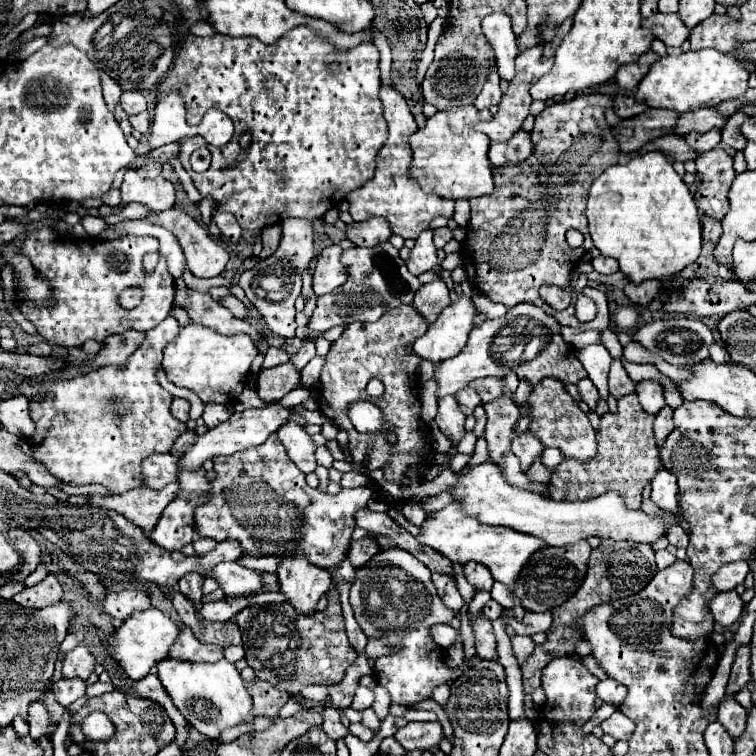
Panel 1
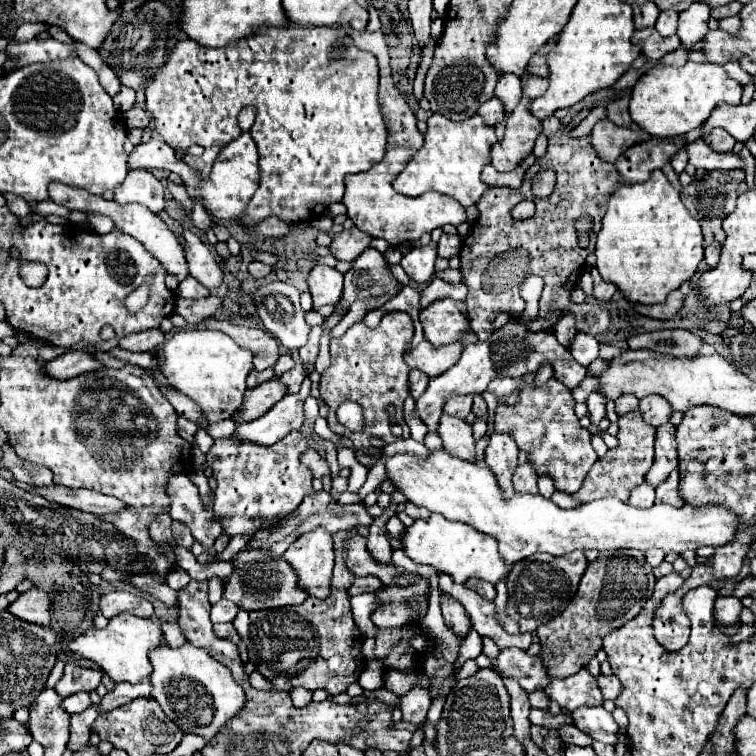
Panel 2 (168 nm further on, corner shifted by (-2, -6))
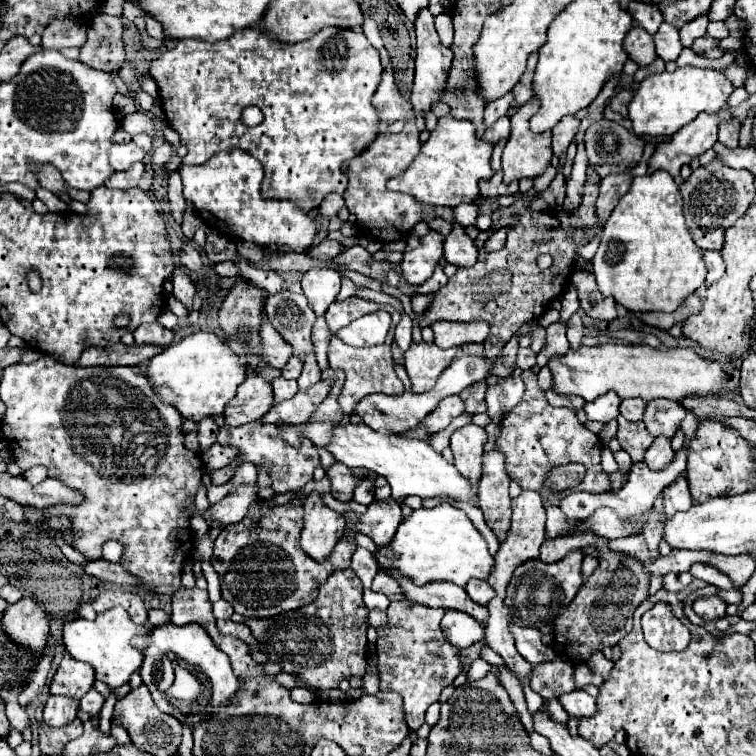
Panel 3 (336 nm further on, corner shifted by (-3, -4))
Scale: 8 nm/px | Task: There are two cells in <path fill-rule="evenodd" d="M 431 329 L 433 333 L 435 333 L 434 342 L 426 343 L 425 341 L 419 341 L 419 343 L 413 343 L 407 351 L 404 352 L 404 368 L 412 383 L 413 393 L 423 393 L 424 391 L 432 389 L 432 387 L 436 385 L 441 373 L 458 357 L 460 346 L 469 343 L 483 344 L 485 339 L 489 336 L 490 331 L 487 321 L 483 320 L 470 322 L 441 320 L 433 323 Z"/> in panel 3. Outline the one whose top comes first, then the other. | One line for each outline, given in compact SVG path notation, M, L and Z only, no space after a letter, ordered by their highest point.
M476 320L463 321L436 321L431 325L434 335L434 343L441 349L450 349L453 346L478 343L483 344L489 336L487 321Z
M434 342L413 343L404 352L404 368L412 383L413 393L429 391L441 373L458 357L460 346L441 349Z

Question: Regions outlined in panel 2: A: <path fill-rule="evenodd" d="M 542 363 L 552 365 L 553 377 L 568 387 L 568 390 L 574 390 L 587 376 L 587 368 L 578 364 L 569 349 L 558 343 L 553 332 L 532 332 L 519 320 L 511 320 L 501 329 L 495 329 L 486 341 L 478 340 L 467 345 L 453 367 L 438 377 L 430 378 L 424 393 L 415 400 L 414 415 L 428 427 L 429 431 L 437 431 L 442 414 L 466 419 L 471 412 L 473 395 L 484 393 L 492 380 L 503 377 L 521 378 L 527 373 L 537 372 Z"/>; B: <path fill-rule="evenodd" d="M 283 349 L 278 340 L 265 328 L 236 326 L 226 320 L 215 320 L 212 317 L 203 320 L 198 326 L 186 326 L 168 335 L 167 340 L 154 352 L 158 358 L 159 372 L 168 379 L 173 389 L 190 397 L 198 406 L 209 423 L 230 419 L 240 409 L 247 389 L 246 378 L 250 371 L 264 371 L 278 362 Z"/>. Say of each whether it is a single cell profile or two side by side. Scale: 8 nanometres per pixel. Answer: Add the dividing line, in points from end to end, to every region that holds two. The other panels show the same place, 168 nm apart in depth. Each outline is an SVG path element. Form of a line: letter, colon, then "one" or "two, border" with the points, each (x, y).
A: two, border (472, 396), (470, 394), (450, 396), (443, 403), (443, 413)
B: two, border (196, 327), (221, 330), (229, 335), (240, 346), (251, 353), (253, 367)

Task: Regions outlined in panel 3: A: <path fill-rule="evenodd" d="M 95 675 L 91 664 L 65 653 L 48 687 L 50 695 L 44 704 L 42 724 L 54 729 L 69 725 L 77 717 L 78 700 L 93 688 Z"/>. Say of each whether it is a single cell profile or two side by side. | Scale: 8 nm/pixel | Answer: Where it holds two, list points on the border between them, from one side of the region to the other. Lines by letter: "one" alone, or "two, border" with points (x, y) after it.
A: two, border (50, 694), (64, 694), (77, 700)

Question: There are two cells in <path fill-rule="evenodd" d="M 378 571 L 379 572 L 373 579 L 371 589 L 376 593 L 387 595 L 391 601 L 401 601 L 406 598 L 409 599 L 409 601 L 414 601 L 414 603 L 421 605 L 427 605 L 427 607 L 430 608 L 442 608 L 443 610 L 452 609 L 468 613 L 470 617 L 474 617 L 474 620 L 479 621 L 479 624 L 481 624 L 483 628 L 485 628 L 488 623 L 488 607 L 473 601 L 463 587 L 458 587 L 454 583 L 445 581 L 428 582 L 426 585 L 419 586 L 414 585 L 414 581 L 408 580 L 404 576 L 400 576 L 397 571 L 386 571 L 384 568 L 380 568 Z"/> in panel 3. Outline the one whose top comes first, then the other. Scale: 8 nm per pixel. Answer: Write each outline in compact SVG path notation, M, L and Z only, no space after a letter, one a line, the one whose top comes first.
M380 568L379 572L394 577L401 586L404 597L414 603L427 605L430 608L452 609L468 613L474 620L479 621L483 628L488 623L488 607L473 601L463 587L450 582L428 582L426 585L414 585L414 581L400 576L397 571L386 571Z
M378 572L372 584L371 589L373 589L373 591L387 595L391 601L401 601L406 598L397 580L395 580L394 577L386 575L386 573Z

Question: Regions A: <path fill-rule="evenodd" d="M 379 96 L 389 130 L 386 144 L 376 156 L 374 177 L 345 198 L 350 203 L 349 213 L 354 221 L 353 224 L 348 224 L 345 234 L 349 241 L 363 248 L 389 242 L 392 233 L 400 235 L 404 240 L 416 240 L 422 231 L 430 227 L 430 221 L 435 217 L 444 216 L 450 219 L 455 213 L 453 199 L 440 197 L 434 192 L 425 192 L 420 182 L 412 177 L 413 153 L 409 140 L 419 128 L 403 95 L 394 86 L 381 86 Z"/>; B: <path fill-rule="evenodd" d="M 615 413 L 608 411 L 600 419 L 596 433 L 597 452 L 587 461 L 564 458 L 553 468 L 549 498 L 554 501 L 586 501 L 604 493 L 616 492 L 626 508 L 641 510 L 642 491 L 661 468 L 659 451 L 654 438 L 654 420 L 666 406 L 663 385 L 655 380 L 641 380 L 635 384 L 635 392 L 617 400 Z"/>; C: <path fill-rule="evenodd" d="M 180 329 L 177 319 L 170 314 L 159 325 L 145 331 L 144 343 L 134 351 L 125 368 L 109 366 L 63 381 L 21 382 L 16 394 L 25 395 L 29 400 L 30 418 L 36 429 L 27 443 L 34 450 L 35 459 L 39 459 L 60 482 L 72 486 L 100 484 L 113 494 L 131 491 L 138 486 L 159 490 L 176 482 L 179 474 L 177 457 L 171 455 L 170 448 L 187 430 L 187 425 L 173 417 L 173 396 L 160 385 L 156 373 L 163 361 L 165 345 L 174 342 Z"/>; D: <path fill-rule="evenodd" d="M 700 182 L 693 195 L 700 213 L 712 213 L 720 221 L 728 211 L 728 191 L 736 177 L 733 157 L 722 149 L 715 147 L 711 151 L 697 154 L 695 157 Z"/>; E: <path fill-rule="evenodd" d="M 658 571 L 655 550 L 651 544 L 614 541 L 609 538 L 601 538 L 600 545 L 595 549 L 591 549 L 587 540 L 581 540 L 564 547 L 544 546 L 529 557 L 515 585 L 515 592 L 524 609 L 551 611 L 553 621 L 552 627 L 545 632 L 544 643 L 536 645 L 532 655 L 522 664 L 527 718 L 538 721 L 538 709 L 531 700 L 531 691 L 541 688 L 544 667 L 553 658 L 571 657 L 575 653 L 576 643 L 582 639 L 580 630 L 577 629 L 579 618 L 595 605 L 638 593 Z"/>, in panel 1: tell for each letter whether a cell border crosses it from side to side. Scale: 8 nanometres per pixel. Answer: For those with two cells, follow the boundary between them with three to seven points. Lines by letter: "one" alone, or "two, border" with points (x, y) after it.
A: two, border (354, 222), (378, 215), (389, 223), (389, 229), (392, 232)
B: two, border (636, 392), (641, 406), (654, 416)
C: two, border (169, 452), (151, 452), (141, 462), (139, 471), (142, 485)
D: one
E: two, border (592, 549), (587, 561), (587, 571), (580, 587), (572, 596), (551, 611)

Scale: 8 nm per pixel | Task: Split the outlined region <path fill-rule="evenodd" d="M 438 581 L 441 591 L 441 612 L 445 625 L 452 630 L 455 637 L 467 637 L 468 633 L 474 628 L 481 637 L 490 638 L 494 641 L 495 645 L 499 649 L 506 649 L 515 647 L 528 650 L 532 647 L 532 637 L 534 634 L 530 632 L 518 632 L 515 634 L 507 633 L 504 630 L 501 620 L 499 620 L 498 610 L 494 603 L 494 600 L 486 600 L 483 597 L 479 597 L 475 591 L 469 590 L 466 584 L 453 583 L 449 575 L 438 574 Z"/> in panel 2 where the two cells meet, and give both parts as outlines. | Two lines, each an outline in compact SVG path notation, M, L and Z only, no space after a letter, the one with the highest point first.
M438 574L438 581L443 594L451 595L464 606L473 628L481 637L490 638L499 649L515 647L528 650L532 647L532 637L530 632L507 633L504 630L501 620L499 620L498 610L494 600L486 600L479 597L475 591L469 590L466 584L453 583L449 575Z
M441 595L441 612L445 625L455 637L467 637L473 628L472 620L464 606L451 595Z

